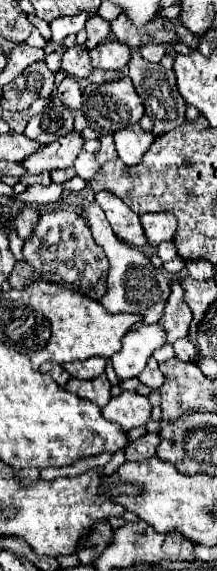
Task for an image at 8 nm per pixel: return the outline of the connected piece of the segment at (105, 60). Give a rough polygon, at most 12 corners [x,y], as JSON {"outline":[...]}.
{"outline":[[118,41],[90,49],[92,65],[120,71],[128,65],[130,49]]}

